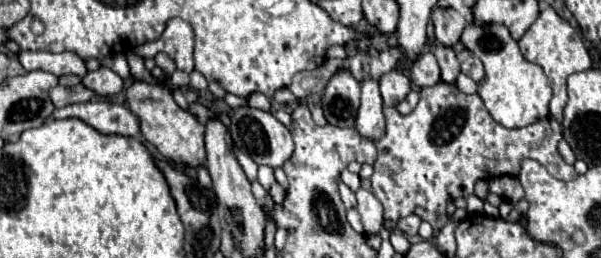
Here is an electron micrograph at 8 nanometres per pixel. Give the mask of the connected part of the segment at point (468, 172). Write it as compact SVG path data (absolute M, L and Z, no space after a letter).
M437 83L433 87L423 87L419 93L419 103L409 115L401 115L395 107L383 107L385 113L385 135L375 139L375 147L379 151L377 161L373 165L375 173L371 177L371 191L381 201L385 209L385 219L399 221L411 213L419 215L423 221L429 221L435 231L439 231L447 223L447 201L449 197L469 197L473 193L473 185L479 179L493 179L501 175L519 175L519 163L529 157L539 161L555 179L571 181L575 177L575 169L559 157L557 143L561 139L559 123L551 117L539 119L533 125L521 129L507 129L499 125L489 111L485 109L479 95L465 95L457 91L455 85Z

